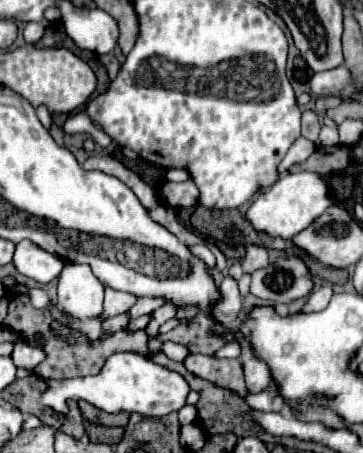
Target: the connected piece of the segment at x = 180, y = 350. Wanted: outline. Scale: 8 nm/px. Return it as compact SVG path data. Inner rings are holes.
M162 343L162 353L164 353L168 359L184 361L184 357L188 355L188 349L184 349L184 345L176 345L176 343Z

